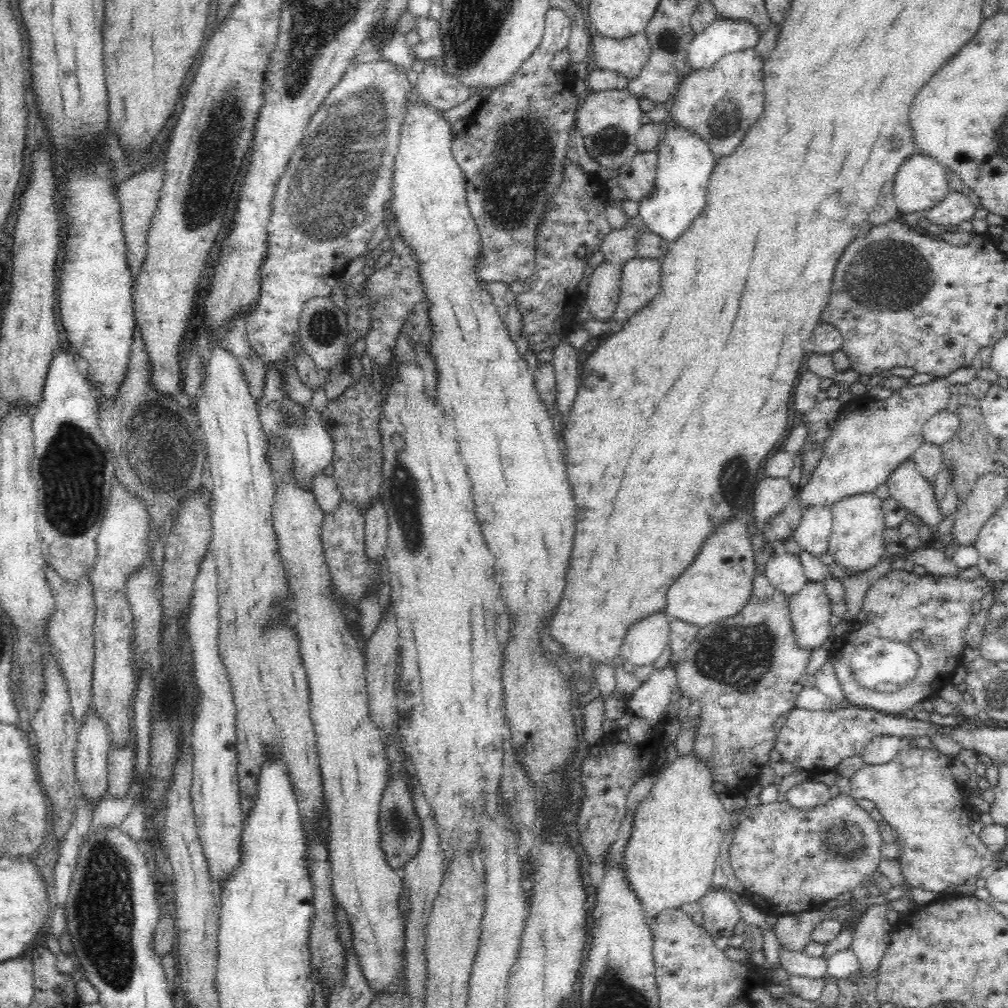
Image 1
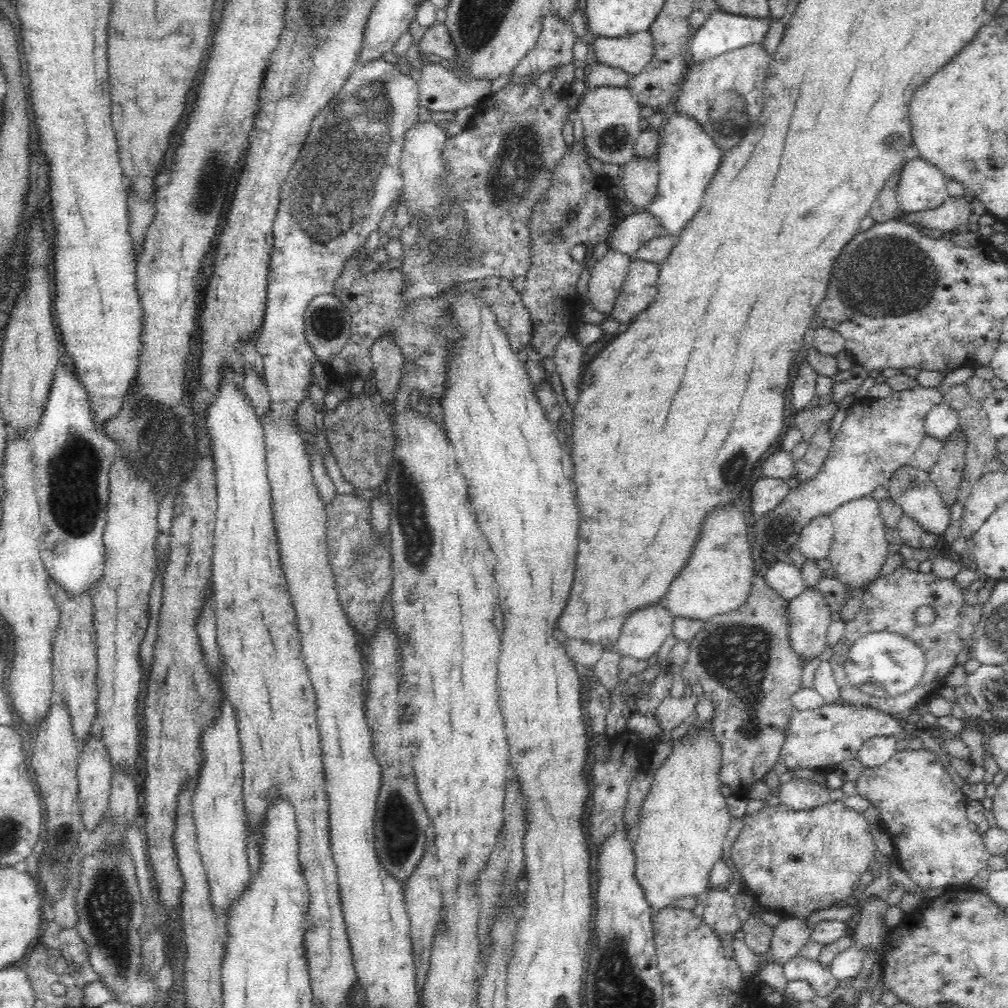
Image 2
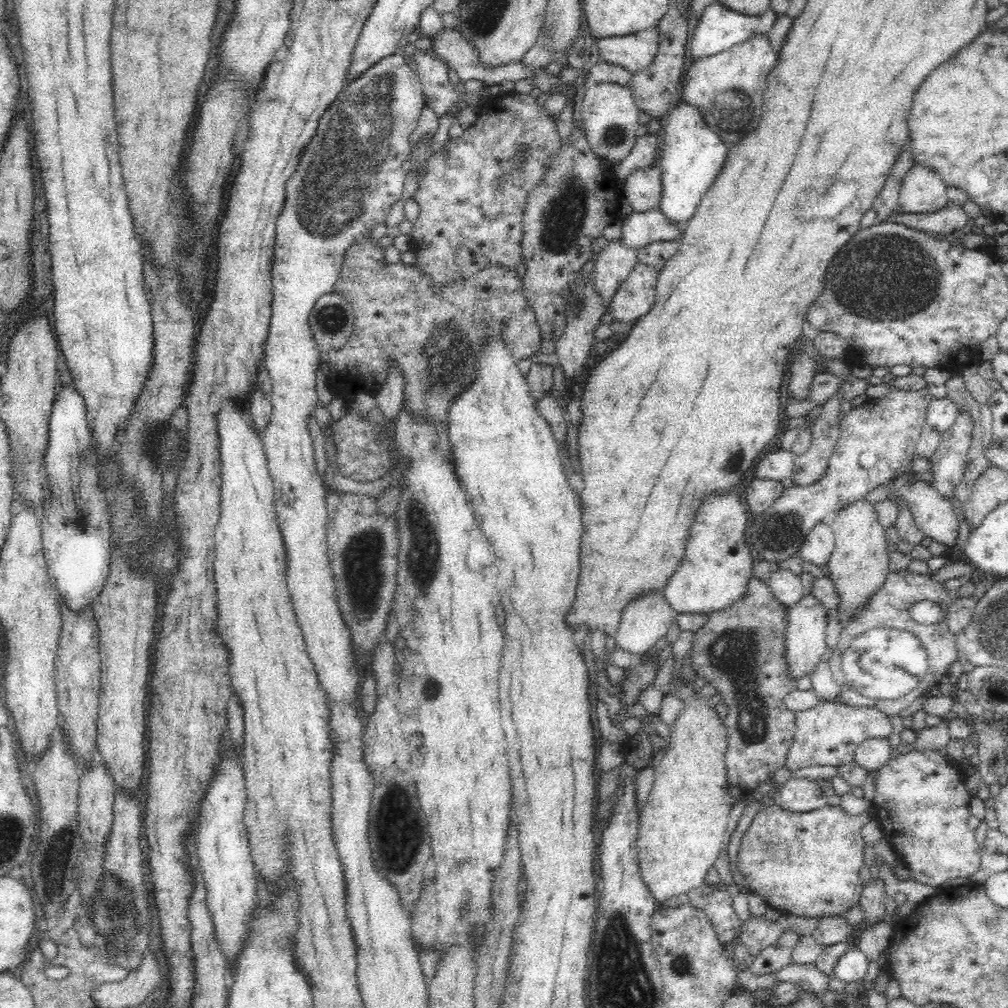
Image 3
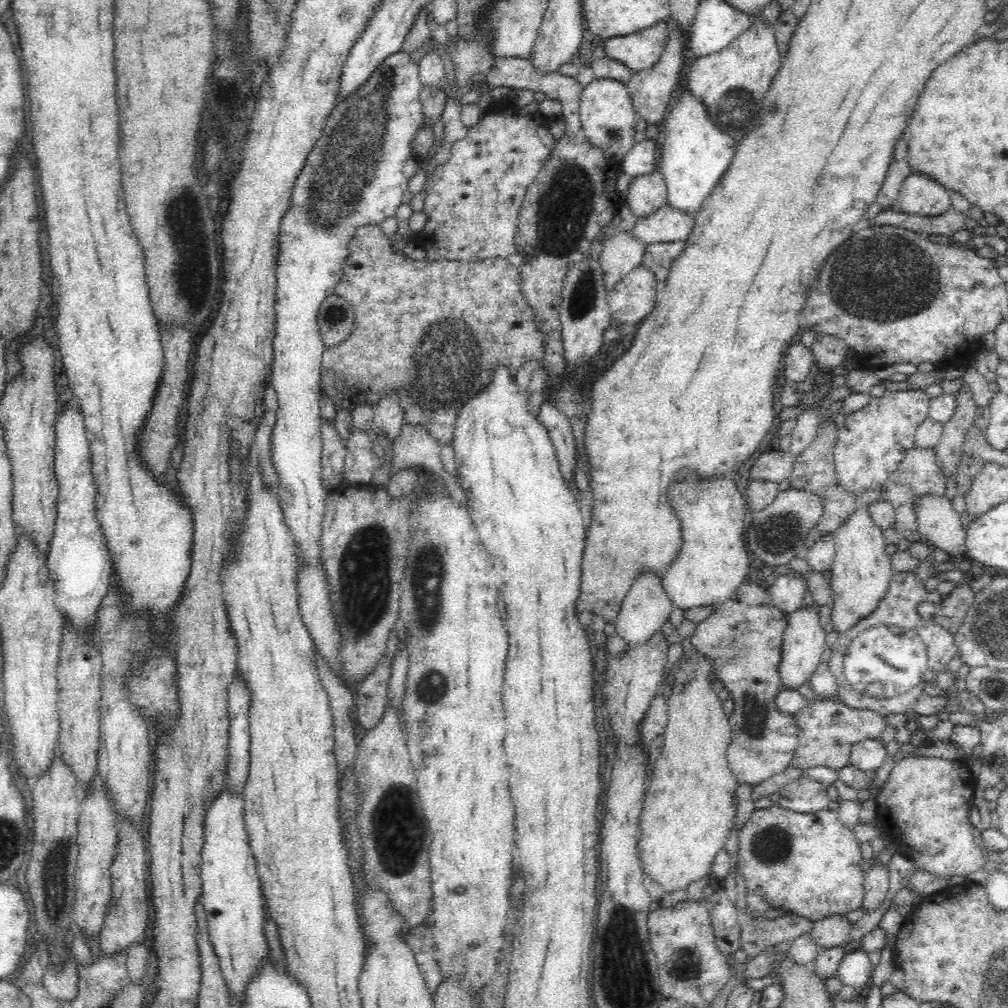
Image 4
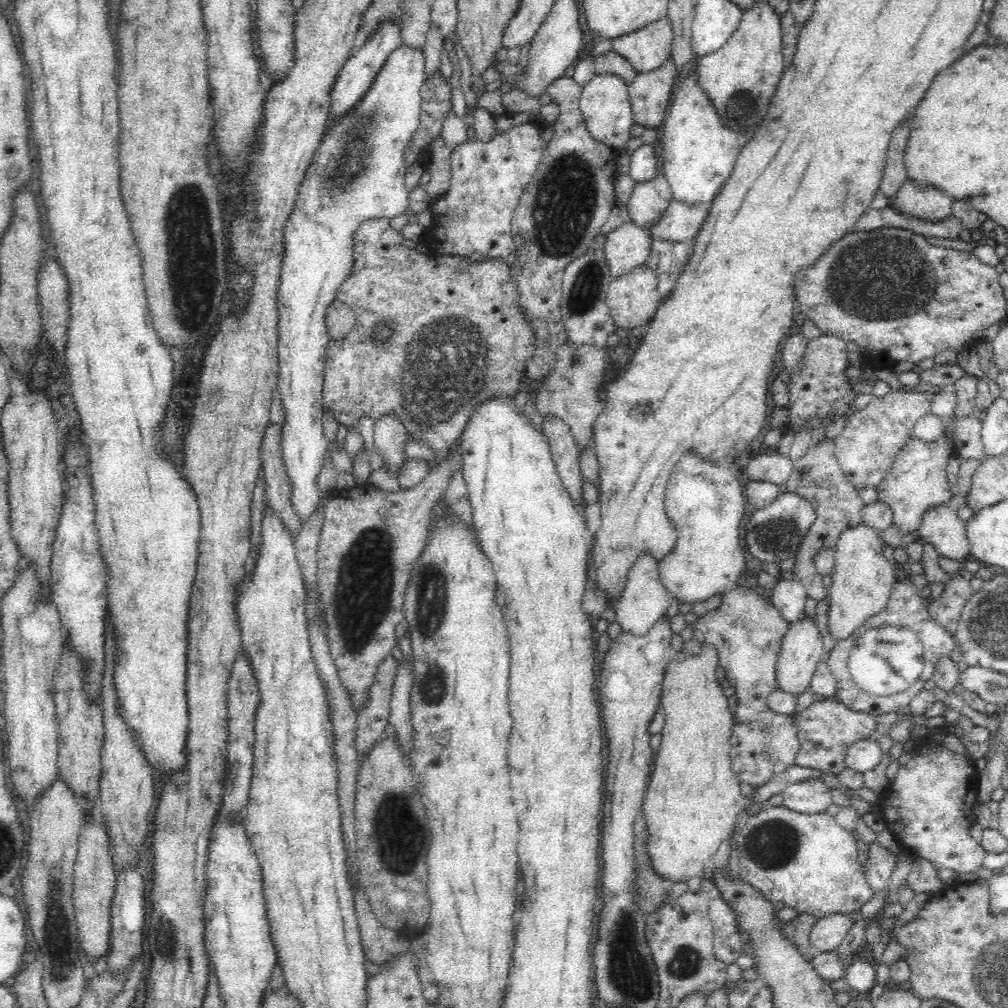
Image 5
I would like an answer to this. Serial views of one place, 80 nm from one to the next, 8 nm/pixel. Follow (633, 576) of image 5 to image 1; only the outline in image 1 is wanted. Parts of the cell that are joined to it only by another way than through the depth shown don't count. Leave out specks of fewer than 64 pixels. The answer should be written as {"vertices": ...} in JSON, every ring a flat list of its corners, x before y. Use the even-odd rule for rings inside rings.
{"vertices":[[664,611,635,622,623,638,621,657,633,667,654,664,668,646,668,624]]}

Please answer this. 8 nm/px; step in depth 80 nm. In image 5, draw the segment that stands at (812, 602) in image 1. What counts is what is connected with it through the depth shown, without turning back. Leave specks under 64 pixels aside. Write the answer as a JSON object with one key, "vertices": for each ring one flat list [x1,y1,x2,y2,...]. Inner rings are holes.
{"vertices":[[804,614,802,618,798,618,798,622,789,624,788,630,782,638,777,658,778,689,790,694,802,694,804,690,809,688,817,664,821,661,822,653,825,652,822,646,822,637,816,628,815,617]]}

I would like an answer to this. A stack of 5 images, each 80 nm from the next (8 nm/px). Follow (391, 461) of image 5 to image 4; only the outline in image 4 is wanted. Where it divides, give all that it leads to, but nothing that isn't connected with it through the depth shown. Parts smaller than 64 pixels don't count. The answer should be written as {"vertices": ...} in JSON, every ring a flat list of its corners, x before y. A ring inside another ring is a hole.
{"vertices":[[392,390,384,398,380,398,380,402,376,404,373,420,372,427,374,427,376,433,386,433,390,443,394,443,395,439,400,435,404,422,403,410,399,405,397,390]]}

